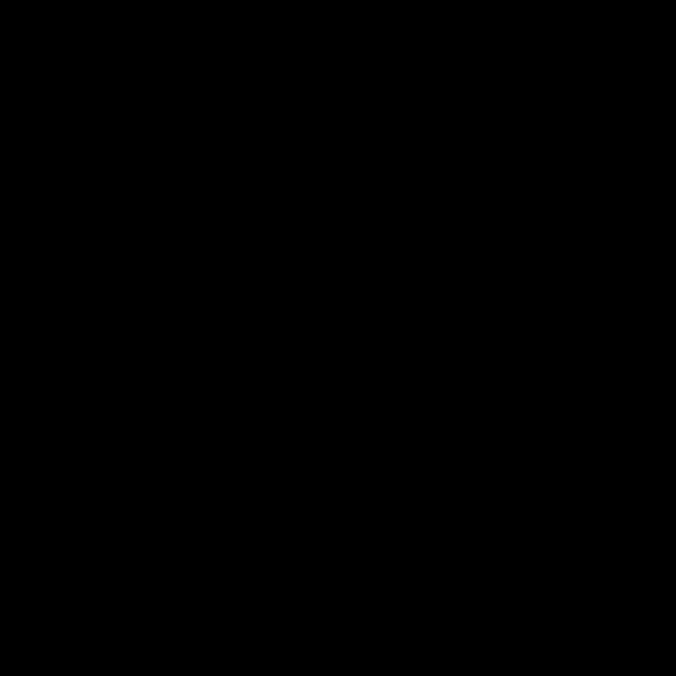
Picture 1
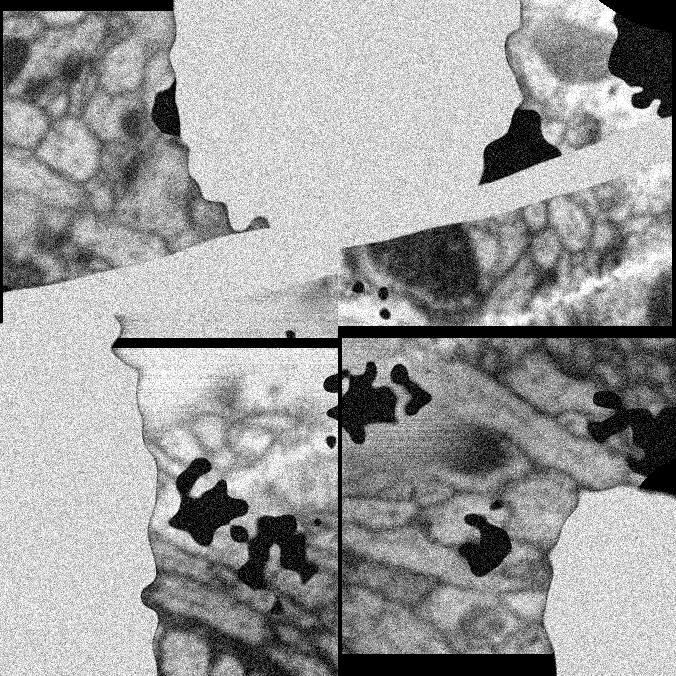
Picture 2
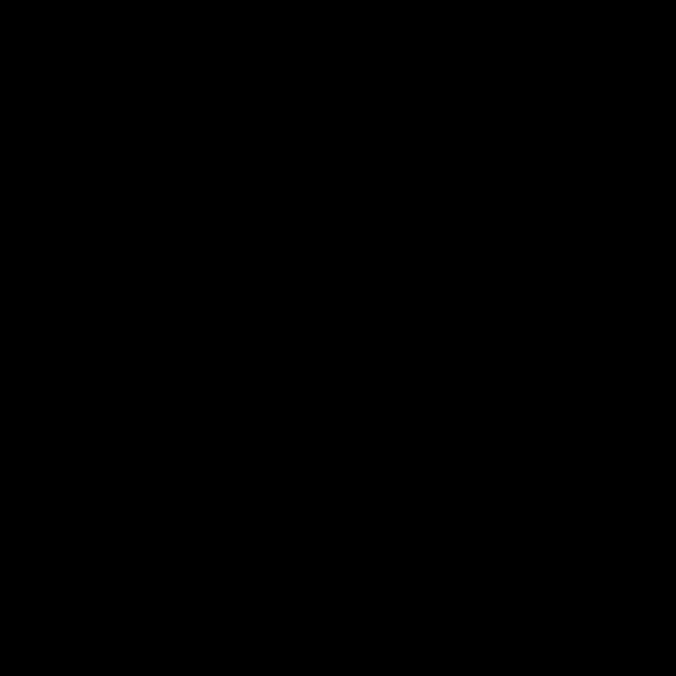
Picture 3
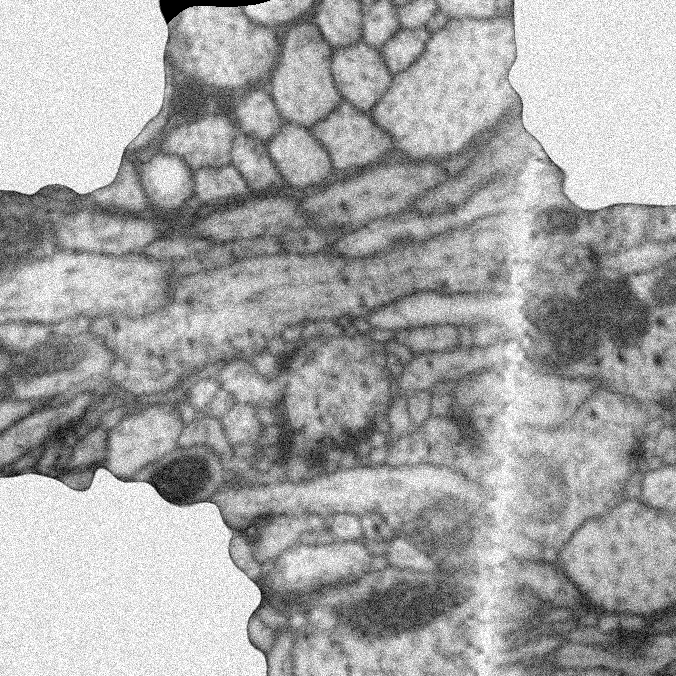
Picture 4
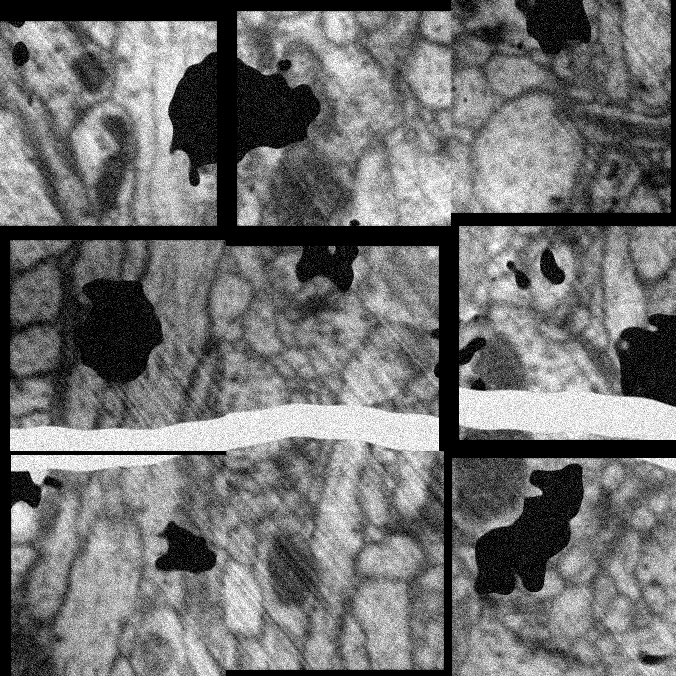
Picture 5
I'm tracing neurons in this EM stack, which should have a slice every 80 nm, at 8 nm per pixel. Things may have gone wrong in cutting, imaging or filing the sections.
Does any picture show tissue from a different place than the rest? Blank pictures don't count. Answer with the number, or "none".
none

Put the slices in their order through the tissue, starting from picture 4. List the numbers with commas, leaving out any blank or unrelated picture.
4, 5, 2

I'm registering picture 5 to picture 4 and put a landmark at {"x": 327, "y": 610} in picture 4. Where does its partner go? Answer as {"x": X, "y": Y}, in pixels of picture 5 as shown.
{"x": 468, "y": 507}

